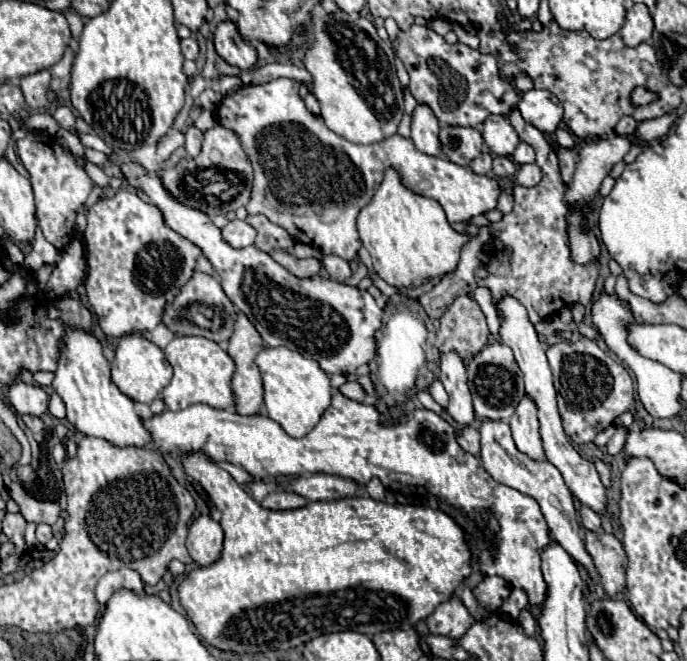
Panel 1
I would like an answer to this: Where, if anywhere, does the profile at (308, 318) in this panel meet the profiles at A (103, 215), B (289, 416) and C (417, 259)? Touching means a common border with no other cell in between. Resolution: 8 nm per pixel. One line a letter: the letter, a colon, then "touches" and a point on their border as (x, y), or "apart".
A: touches (176, 231)
B: touches (302, 356)
C: apart

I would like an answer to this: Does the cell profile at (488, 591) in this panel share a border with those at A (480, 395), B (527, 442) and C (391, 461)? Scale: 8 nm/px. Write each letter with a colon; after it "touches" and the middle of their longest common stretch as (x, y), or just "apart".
A: apart
B: apart
C: touches (498, 576)

